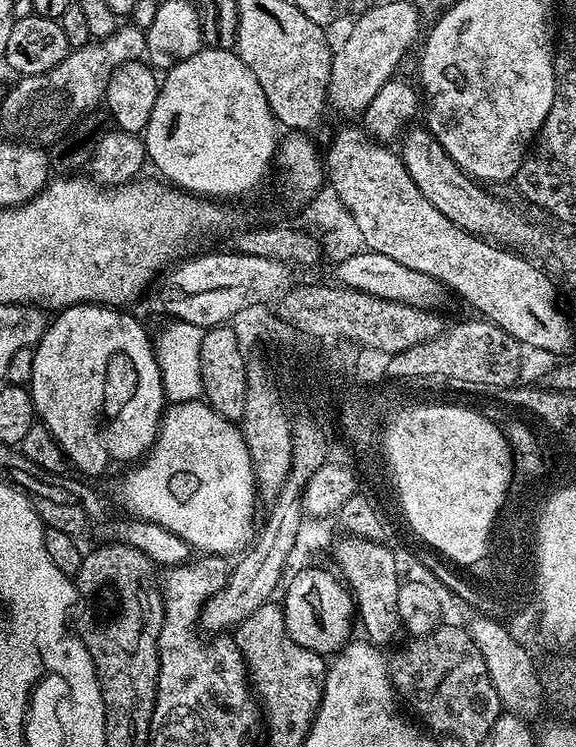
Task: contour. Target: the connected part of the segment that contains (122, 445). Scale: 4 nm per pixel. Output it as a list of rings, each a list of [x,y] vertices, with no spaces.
[[[76,304],[72,308],[65,308],[57,315],[60,316],[57,320],[53,319],[49,323],[40,343],[35,345],[34,348],[34,374],[32,375],[30,391],[32,393],[32,404],[36,408],[39,423],[44,424],[58,442],[58,446],[62,446],[69,465],[73,469],[77,468],[78,471],[85,472],[85,474],[80,473],[85,477],[100,476],[111,464],[128,466],[147,456],[152,448],[152,443],[156,441],[156,435],[160,429],[160,419],[164,417],[166,401],[164,399],[164,387],[162,386],[162,374],[158,370],[158,362],[156,361],[153,337],[151,335],[148,337],[147,330],[128,312],[131,311],[99,304]]]

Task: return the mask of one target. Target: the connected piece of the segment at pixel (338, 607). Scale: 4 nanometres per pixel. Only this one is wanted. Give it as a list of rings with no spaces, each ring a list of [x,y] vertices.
[[[311,566],[287,581],[288,589],[284,592],[284,600],[282,599],[286,630],[290,638],[294,638],[298,646],[306,646],[306,650],[335,654],[349,643],[352,620],[354,624],[353,594],[336,576],[335,578],[326,569]]]

